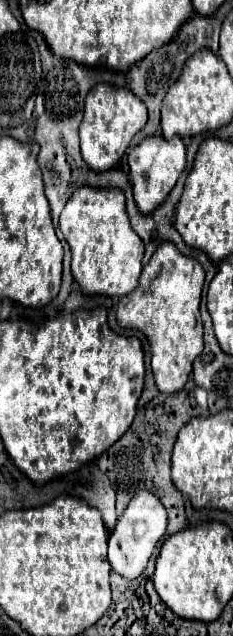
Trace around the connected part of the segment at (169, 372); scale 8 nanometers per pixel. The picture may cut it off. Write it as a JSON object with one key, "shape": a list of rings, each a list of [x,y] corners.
{"shape":[[[161,242],[143,268],[139,288],[123,296],[117,304],[117,322],[123,328],[139,330],[151,344],[151,368],[157,388],[165,394],[179,392],[189,374],[193,360],[203,350],[203,326],[199,316],[201,290],[205,272],[197,260],[183,256],[175,244]]]}

